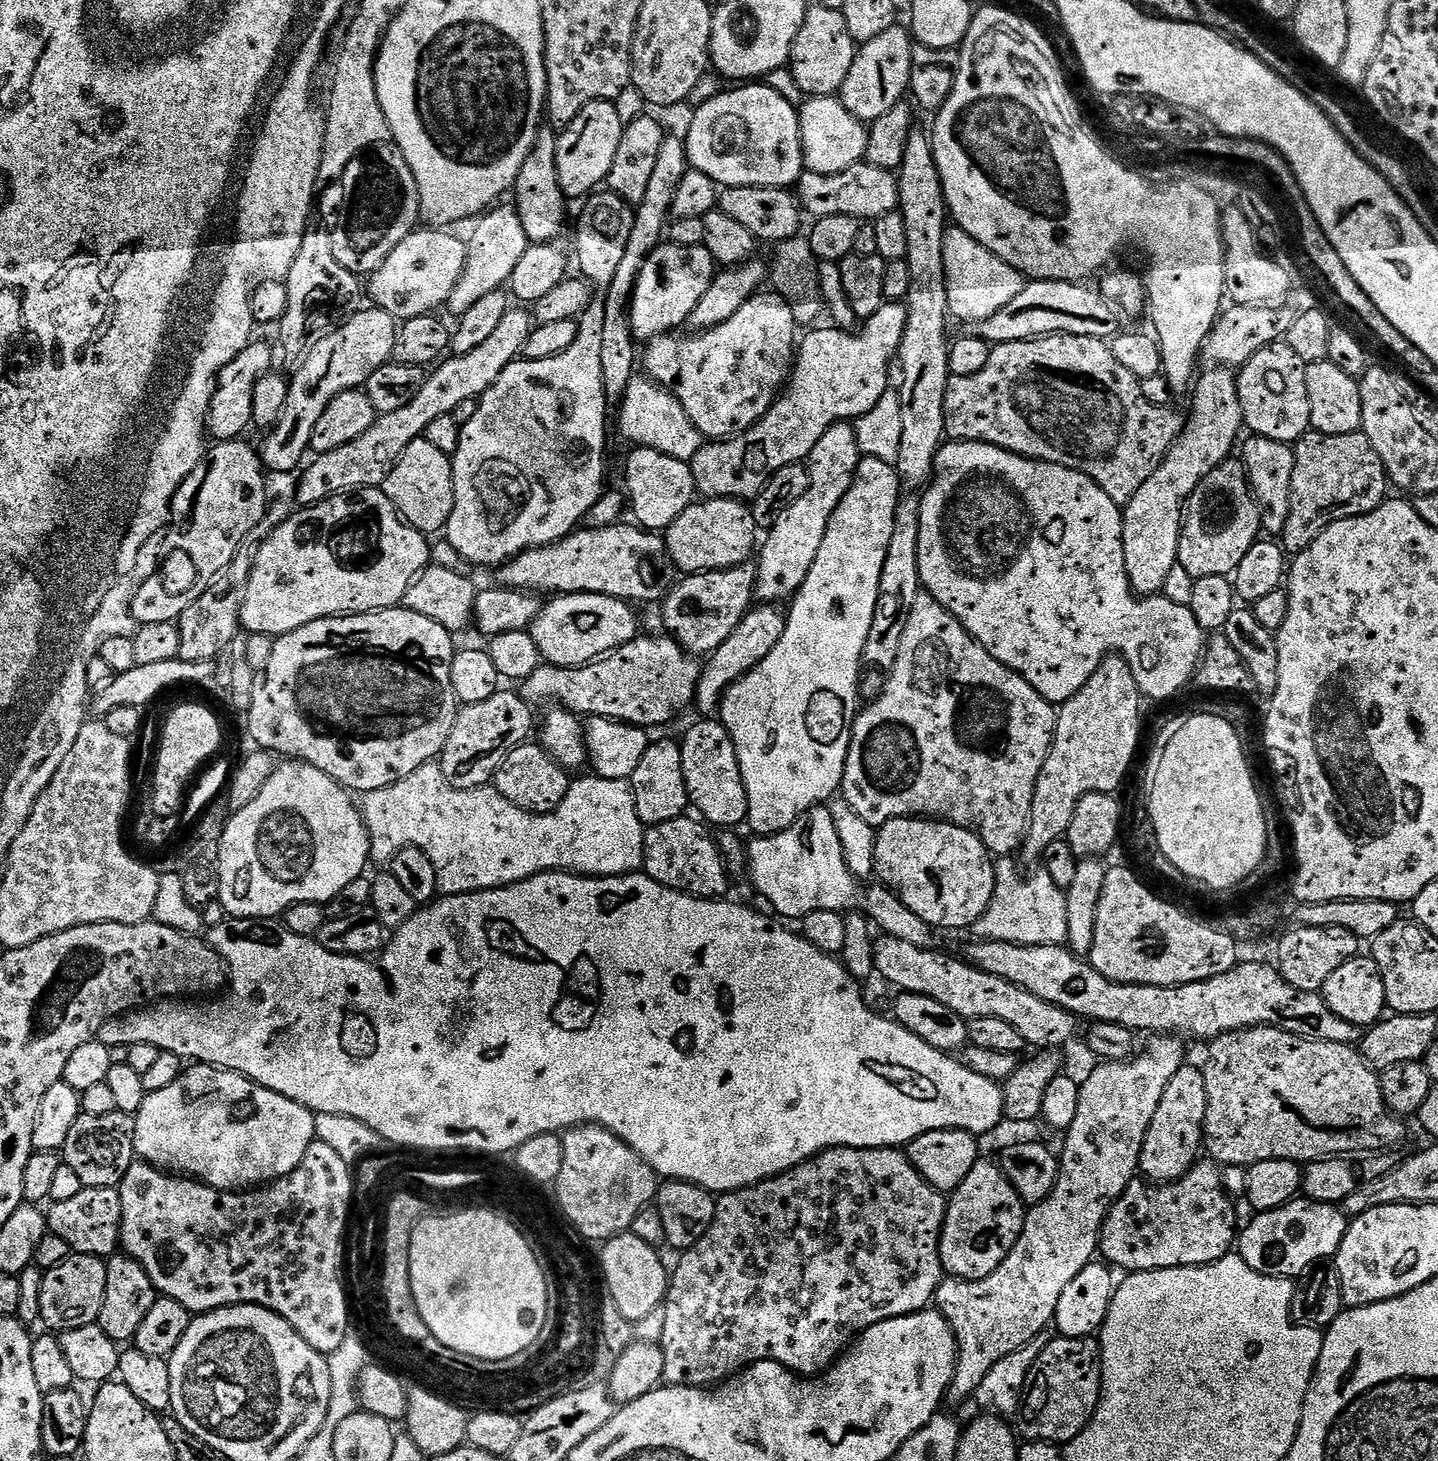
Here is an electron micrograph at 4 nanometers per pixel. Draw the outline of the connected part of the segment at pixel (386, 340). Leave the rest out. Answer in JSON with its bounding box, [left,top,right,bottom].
[258,306,398,473]

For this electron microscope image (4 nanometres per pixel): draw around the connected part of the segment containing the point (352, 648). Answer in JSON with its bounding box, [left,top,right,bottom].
[246,606,458,794]

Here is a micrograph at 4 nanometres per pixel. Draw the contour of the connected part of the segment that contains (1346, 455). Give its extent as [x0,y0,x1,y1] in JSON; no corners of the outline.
[1282,430,1389,553]

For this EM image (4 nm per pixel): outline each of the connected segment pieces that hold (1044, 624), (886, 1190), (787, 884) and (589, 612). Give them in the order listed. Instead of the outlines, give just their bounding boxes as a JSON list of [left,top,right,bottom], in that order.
[[918,442,1206,706],[658,1147,946,1386],[746,807,937,948],[530,592,636,668]]

